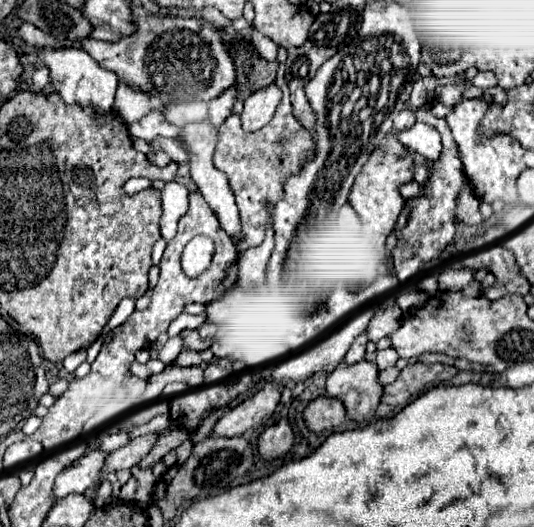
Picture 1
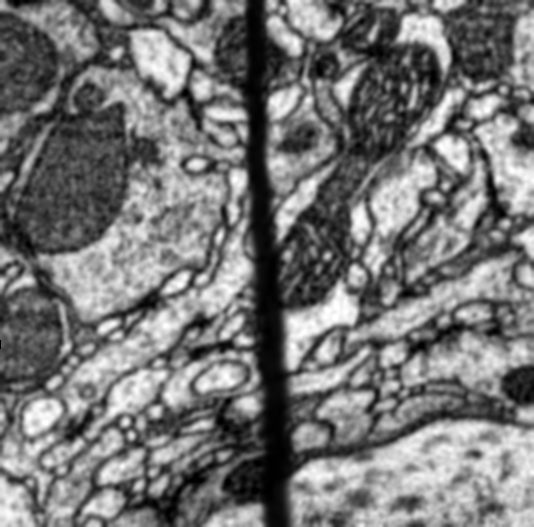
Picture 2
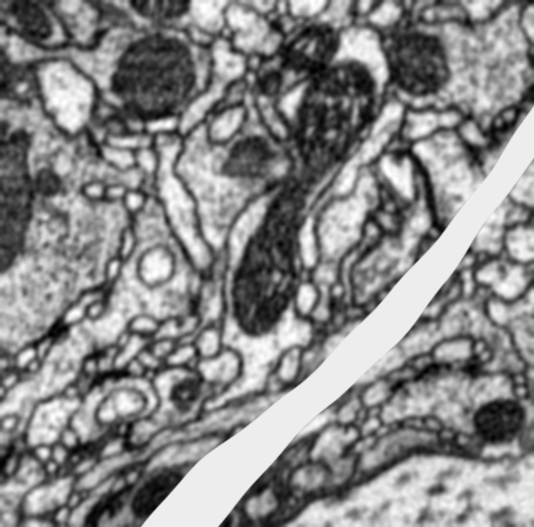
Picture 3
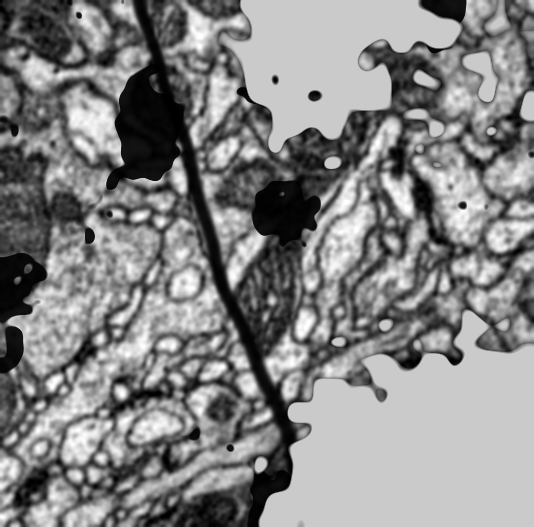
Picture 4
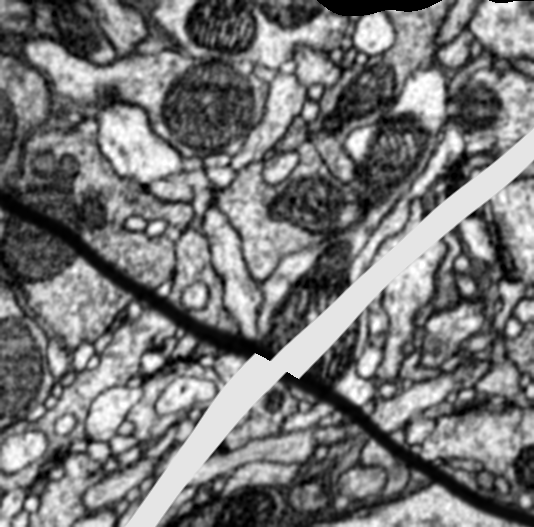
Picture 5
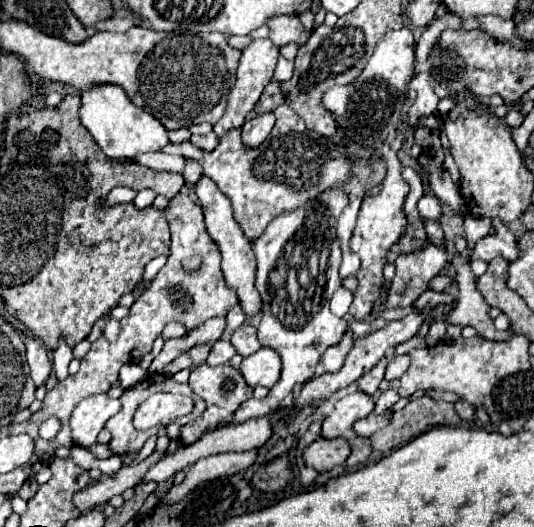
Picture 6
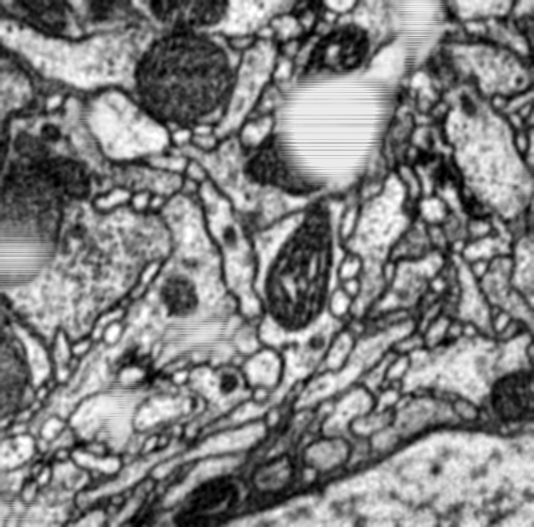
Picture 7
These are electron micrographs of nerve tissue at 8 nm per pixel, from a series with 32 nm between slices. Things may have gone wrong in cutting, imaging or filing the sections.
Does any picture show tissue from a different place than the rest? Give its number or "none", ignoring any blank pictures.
none

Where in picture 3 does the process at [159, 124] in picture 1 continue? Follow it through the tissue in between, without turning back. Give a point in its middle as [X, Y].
[129, 141]

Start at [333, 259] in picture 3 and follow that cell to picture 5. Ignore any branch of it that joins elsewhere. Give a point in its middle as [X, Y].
[412, 284]

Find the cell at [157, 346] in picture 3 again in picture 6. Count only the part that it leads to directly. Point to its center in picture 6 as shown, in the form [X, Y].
[199, 355]

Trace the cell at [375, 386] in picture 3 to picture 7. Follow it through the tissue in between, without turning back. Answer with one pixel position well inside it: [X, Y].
[397, 370]

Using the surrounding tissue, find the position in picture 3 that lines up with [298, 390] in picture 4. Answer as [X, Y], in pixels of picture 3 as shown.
[299, 367]

